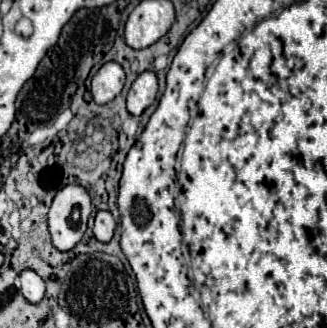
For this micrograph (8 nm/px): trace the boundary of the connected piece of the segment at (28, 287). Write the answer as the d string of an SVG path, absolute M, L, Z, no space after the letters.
M26 269L26 271L20 273L18 279L20 279L20 291L26 297L26 301L36 305L36 303L40 303L44 299L46 285L44 285L44 279L38 273Z

